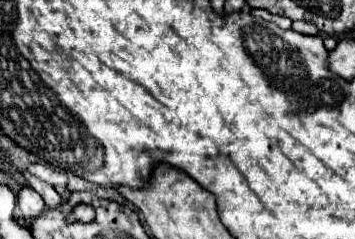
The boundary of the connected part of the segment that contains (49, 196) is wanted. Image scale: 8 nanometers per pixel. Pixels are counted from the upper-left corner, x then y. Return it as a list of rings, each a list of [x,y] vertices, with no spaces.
[[[24,172],[24,176],[26,176],[26,180],[28,180],[28,184],[44,198],[44,202],[46,202],[46,206],[48,208],[60,208],[62,206],[62,196],[48,184],[48,182],[42,182],[42,180],[38,180],[36,176],[32,176],[32,174],[28,174],[28,172]]]

